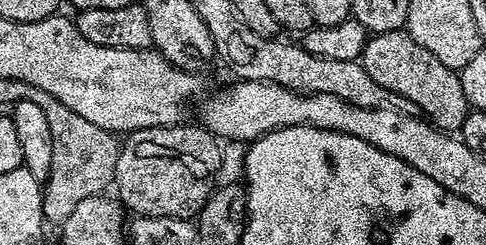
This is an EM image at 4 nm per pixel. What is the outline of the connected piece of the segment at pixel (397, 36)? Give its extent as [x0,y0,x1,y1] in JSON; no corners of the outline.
[362,29,469,132]

